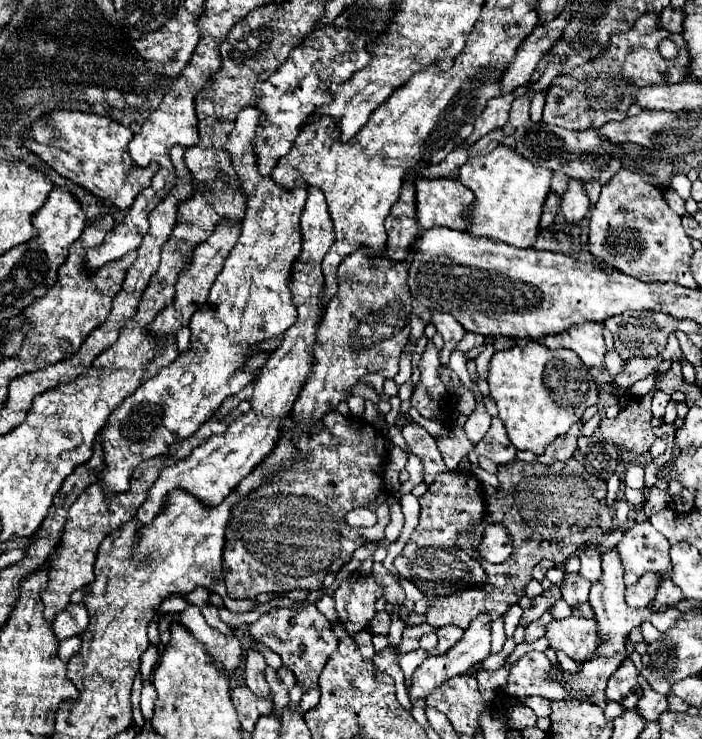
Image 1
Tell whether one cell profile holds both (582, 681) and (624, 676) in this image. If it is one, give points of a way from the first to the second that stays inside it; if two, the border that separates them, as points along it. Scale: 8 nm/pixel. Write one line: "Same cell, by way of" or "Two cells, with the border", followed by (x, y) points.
Two cells, with the border (607, 701), (605, 697), (607, 681), (628, 656)

